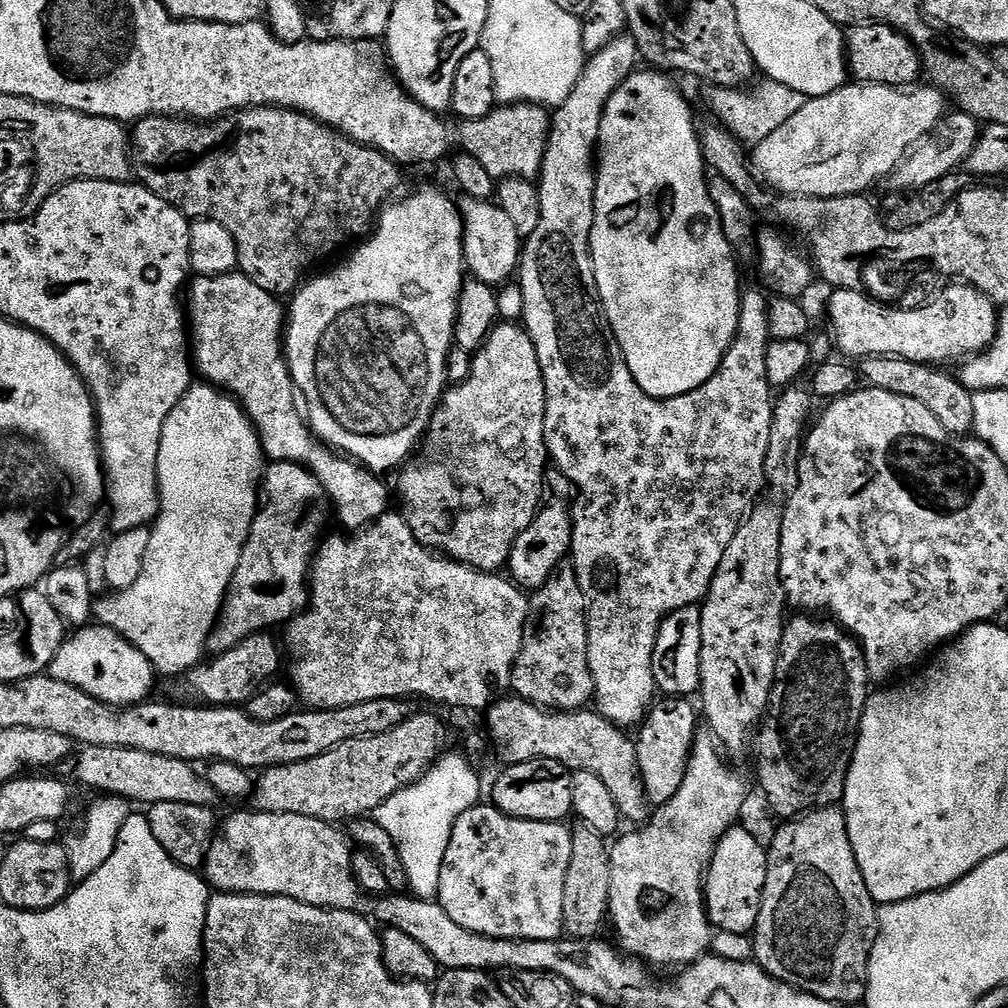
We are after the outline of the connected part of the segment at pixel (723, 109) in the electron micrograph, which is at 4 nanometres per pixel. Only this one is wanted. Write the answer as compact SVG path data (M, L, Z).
M765 81L764 84L751 88L717 88L710 91L710 106L716 114L715 118L725 130L747 147L755 148L765 141L770 134L783 125L789 118L794 118L802 106L805 105L806 96L796 90L782 86L776 81Z

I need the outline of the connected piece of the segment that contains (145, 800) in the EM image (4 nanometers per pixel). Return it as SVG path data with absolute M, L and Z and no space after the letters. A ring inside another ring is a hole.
M84 746L79 749L78 755L75 757L76 760L76 776L85 784L88 788L93 788L96 794L107 794L109 797L123 797L128 802L134 802L137 800L138 803L144 804L143 806L151 806L158 802L186 802L190 806L206 806L212 808L217 803L218 797L214 786L210 786L210 782L203 775L200 776L195 772L193 765L186 760L179 760L178 758L166 758L162 754L146 754L146 750L126 750L125 748L115 748L114 746Z

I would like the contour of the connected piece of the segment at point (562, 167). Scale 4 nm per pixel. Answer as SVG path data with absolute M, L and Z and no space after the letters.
M630 34L619 36L604 46L602 50L591 53L584 61L584 68L580 72L578 82L566 98L566 102L559 104L550 116L550 131L548 145L544 151L544 162L540 167L538 189L541 198L541 221L533 227L527 239L523 241L518 269L518 287L522 290L524 299L524 314L522 326L530 334L534 342L534 350L538 350L538 362L542 366L542 378L546 386L546 422L544 423L544 437L548 447L551 463L560 467L560 472L576 487L576 501L570 505L572 513L572 547L570 549L570 563L576 572L578 582L584 591L584 599L588 601L588 661L590 674L596 687L594 693L595 707L601 716L615 724L617 728L625 730L643 724L654 701L658 696L652 659L656 635L662 623L671 612L683 608L699 605L707 596L710 586L716 577L718 566L722 562L722 554L726 554L726 546L730 546L730 538L738 530L740 521L748 515L753 504L765 491L764 467L766 466L767 450L770 446L771 420L774 403L774 389L766 378L766 352L770 343L770 326L768 325L769 297L763 291L745 291L740 297L740 313L738 314L738 330L730 350L724 355L722 366L698 390L685 396L670 398L669 400L655 400L650 398L634 382L634 374L630 374L630 366L626 366L626 358L614 338L614 330L610 326L608 316L600 305L598 286L594 278L592 265L592 227L594 226L594 202L596 201L596 169L598 167L598 145L600 143L600 127L602 114L606 110L606 102L610 102L610 94L626 82L633 72L637 71L636 60L641 59L640 48Z

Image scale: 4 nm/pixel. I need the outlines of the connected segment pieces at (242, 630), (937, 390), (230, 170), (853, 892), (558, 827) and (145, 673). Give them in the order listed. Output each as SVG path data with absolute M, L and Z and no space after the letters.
M283 462L267 465L258 511L248 540L244 543L240 565L238 570L234 570L234 578L228 587L228 597L224 600L216 627L208 636L209 653L219 654L226 650L234 650L234 646L238 646L242 641L272 630L268 628L274 627L275 624L287 625L289 620L293 620L307 608L310 595L310 565L326 532L324 504L326 508L326 493L322 482L318 482L318 478L308 469L300 464Z
M866 356L858 364L859 375L867 387L886 390L902 398L914 398L914 402L922 402L922 406L926 406L926 410L930 410L930 414L934 414L950 434L967 437L974 426L973 392L962 386L955 375L950 376L944 371L938 366L897 356Z
M275 106L245 108L217 119L211 127L207 123L197 122L191 118L148 116L144 120L135 121L130 132L130 143L135 179L145 188L149 188L155 196L162 198L167 204L174 206L193 221L213 220L218 222L218 226L226 226L226 230L230 230L230 235L234 238L234 246L238 250L239 271L250 277L258 286L262 286L262 290L266 290L277 298L284 298L284 295L287 297L289 294L295 293L296 289L305 283L306 277L313 271L311 268L319 260L334 255L339 248L346 247L351 240L359 241L361 238L367 237L382 209L397 195L395 192L400 188L402 168L395 160L382 155L377 148L366 148L354 140L349 140L335 128L320 123L313 116L307 116L304 112L295 112L292 108Z
M839 807L817 808L815 812L805 812L804 815L789 819L772 836L772 845L767 845L768 869L766 870L766 886L762 894L762 906L758 914L758 922L754 929L754 960L765 968L774 978L792 984L803 992L814 994L818 998L837 1000L842 1006L860 1004L868 990L868 967L872 951L880 929L880 913L876 899L866 890L866 878L862 878L862 870L858 870L858 862L854 858L854 850L850 846L848 823Z
M481 802L466 810L450 834L438 903L462 926L479 936L502 940L558 940L564 932L562 890L566 890L566 866L570 866L572 832L564 822L530 822L510 818L491 803Z
M85 626L73 631L58 654L54 654L50 675L82 689L95 700L117 710L145 703L151 697L148 695L152 692L152 683L158 680L146 654L142 654L141 650L126 642L114 630L101 626Z

